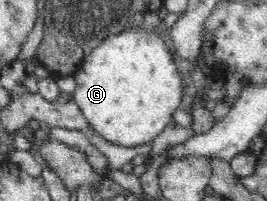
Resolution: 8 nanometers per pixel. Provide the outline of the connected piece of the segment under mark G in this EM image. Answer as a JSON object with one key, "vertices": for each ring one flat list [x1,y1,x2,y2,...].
{"vertices":[[133,29,108,37,78,66,71,100,90,125,91,132,109,143,136,146,149,143,168,123,181,103,181,76,165,46,161,29]]}

